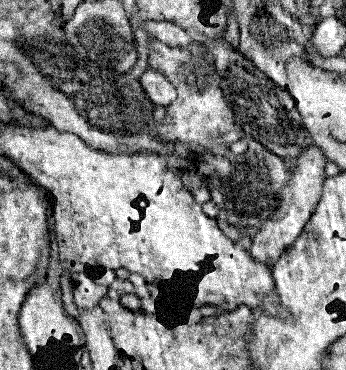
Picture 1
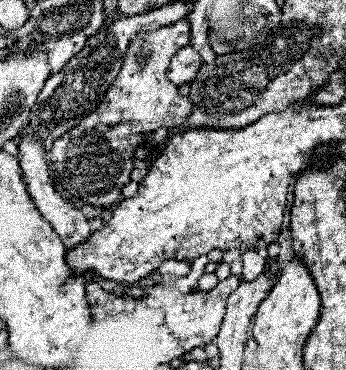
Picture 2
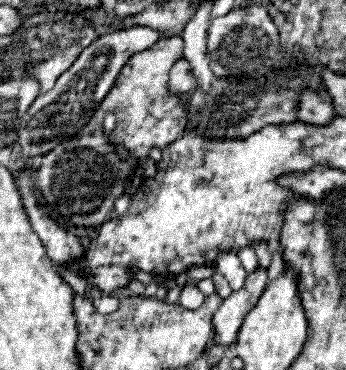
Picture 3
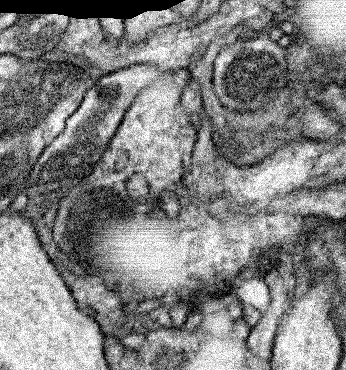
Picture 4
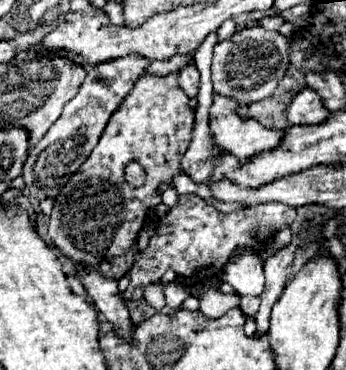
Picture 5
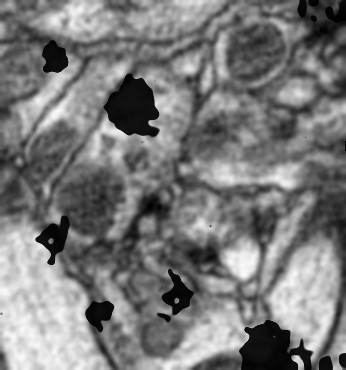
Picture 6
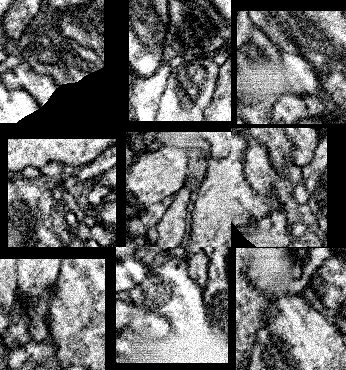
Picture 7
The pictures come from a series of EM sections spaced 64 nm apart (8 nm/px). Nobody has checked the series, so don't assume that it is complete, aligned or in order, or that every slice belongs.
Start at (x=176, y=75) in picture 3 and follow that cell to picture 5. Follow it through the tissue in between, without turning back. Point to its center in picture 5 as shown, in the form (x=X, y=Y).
(x=189, y=79)

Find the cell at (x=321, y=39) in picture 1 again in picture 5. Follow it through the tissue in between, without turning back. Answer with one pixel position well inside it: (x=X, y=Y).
(x=4, y=50)

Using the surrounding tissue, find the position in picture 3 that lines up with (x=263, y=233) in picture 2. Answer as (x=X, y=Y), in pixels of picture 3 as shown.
(x=250, y=254)

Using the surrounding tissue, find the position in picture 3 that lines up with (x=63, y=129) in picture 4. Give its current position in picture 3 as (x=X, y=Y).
(x=53, y=86)

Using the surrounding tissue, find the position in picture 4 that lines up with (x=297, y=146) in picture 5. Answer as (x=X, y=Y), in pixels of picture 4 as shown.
(x=299, y=158)

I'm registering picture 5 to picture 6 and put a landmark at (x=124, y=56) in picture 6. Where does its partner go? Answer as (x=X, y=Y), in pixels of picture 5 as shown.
(x=122, y=74)

